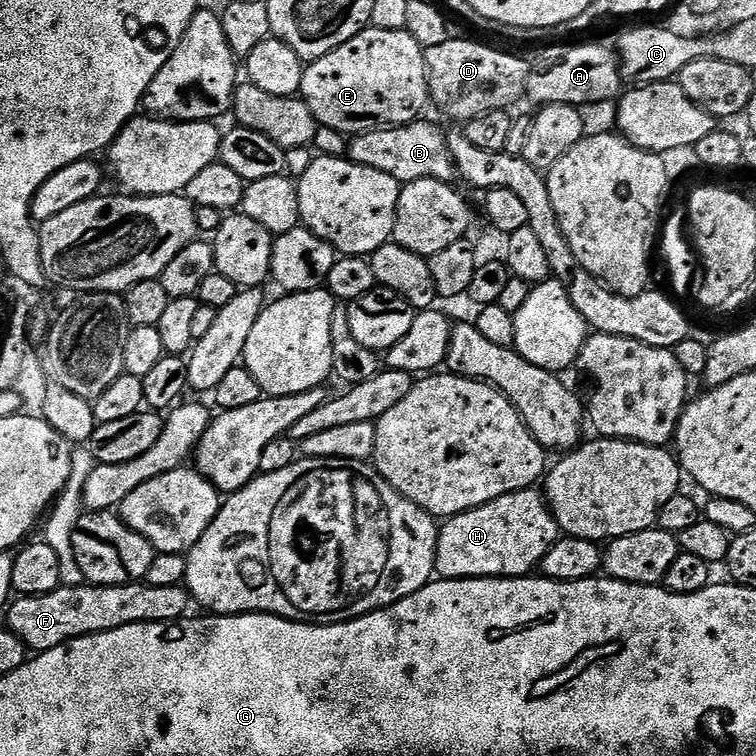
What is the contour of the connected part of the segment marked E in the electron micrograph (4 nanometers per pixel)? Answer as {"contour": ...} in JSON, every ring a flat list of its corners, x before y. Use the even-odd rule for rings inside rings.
{"contour":[[363,28,350,42,330,50,322,58,311,61,305,67,299,95,312,111,317,125,333,128,336,132,359,134,376,128,397,128,421,119,424,103,430,100,428,91,428,67,425,49,405,29]]}

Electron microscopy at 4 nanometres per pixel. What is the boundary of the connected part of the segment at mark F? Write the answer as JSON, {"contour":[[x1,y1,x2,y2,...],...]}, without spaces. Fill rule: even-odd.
{"contour":[[146,582,102,586,82,583,61,586,50,594,20,596,6,609,6,627,33,653,49,652,83,636,93,636,106,630,118,630,131,624,171,624,183,617,190,605,187,587,150,586]]}

